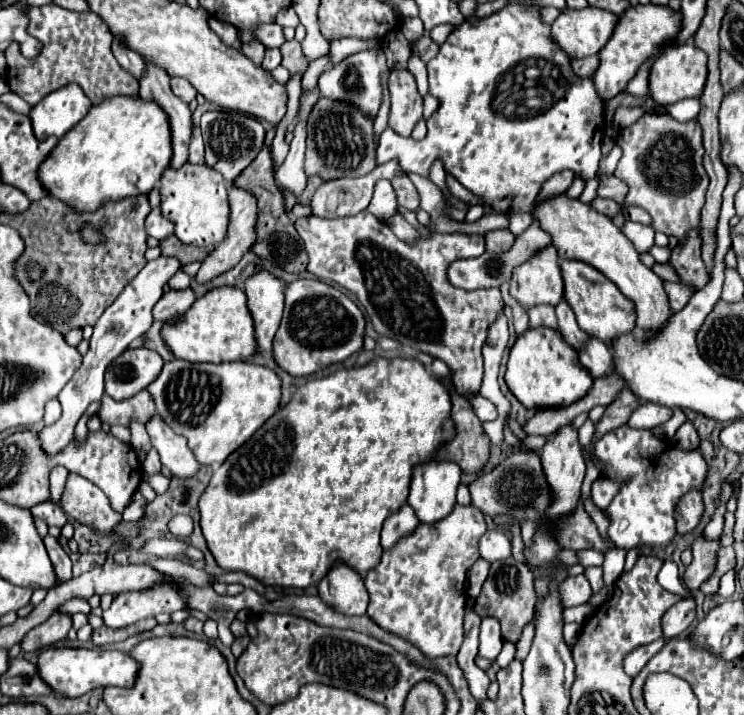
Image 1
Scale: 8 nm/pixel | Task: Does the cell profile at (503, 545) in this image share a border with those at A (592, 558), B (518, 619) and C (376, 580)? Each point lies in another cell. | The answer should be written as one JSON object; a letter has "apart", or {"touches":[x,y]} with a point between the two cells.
{"A":"apart","B":{"touches":[501,559]},"C":{"touches":[479,542]}}

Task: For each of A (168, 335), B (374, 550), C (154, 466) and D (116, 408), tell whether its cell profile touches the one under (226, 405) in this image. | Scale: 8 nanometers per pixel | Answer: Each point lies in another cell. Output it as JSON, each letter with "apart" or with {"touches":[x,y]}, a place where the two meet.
{"A":{"touches":[211,362]},"B":{"touches":[248,439]},"C":"apart","D":{"touches":[151,399]}}

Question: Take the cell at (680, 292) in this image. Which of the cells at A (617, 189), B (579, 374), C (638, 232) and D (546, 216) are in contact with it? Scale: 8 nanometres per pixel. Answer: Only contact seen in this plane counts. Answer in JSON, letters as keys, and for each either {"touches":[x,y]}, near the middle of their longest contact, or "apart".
{"A":"apart","B":"apart","C":"apart","D":{"touches":[667,298]}}

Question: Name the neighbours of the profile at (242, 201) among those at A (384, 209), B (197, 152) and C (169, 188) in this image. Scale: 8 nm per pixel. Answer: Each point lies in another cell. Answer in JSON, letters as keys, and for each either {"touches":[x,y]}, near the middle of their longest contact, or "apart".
{"A":"apart","B":"apart","C":{"touches":[229,217]}}

